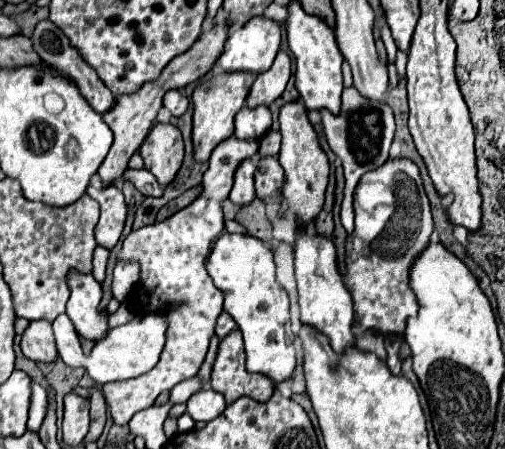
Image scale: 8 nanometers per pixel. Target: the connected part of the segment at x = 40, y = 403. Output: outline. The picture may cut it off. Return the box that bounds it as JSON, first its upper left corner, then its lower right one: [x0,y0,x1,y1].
[27,382,47,432]

